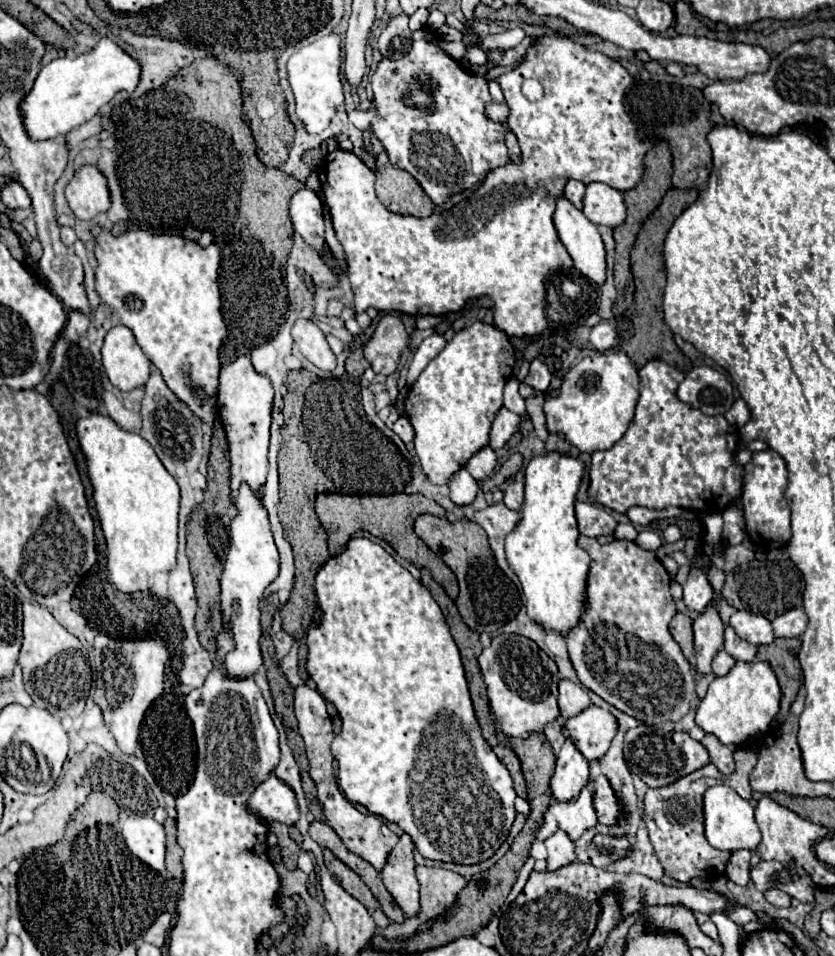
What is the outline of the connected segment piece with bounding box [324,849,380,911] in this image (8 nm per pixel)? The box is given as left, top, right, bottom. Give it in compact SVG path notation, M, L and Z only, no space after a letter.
M328 849L324 851L324 861L328 871L332 871L332 875L338 879L338 883L352 895L356 897L368 911L376 911L380 905L376 901L376 897L370 893L370 889L364 885L364 881L350 869L346 867L338 857L334 857Z

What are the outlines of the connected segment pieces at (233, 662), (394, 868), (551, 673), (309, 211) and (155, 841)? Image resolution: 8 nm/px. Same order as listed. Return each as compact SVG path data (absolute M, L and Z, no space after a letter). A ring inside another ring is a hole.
M240 487L238 499L236 499L236 509L238 515L232 519L232 541L230 541L230 551L224 563L224 573L220 577L222 585L222 613L224 619L230 619L230 609L232 603L238 601L240 605L240 615L232 619L232 633L236 641L236 649L226 655L224 667L228 675L232 677L248 677L254 675L254 671L262 665L262 655L260 655L260 597L264 595L264 589L278 577L278 549L270 533L270 523L266 517L266 509L256 495L252 495L250 487Z
M402 835L398 845L390 851L390 861L386 861L382 869L382 881L400 909L412 917L420 909L418 903L418 879L414 875L414 843L410 835Z
M496 635L490 643L490 647L482 649L482 655L478 657L480 669L484 675L484 683L488 689L488 699L490 707L496 715L498 725L508 737L528 737L532 731L540 731L542 727L550 721L554 721L560 711L558 711L558 667L556 663L528 637L522 635Z
M302 187L290 199L290 217L294 229L306 239L306 243L318 253L326 247L324 241L324 217L322 217L322 201L318 195Z
M128 817L122 827L124 841L128 849L146 865L156 869L158 873L164 871L164 827L156 823L152 817Z

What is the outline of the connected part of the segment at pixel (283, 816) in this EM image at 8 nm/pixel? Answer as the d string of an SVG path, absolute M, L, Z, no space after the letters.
M270 775L268 781L254 791L254 795L248 801L248 807L266 821L294 825L300 819L294 791L288 785L284 785L276 775Z

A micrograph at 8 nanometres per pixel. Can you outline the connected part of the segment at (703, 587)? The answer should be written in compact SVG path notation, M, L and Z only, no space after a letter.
M692 567L690 569L690 575L688 575L688 581L684 583L684 603L690 611L696 611L696 613L702 613L708 603L712 601L712 587L704 575L702 569L698 567Z

